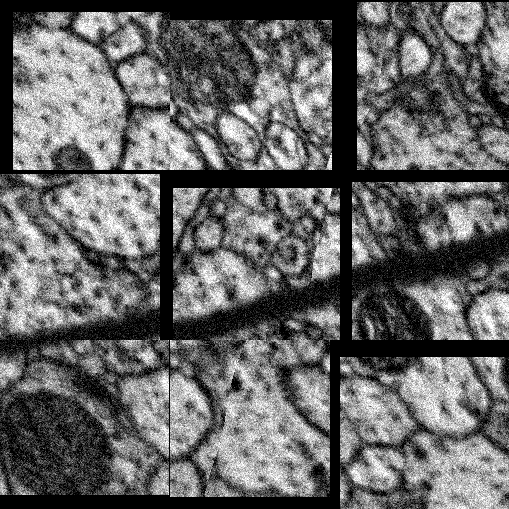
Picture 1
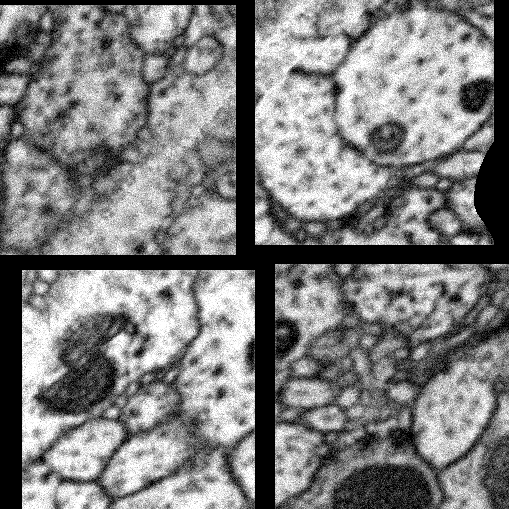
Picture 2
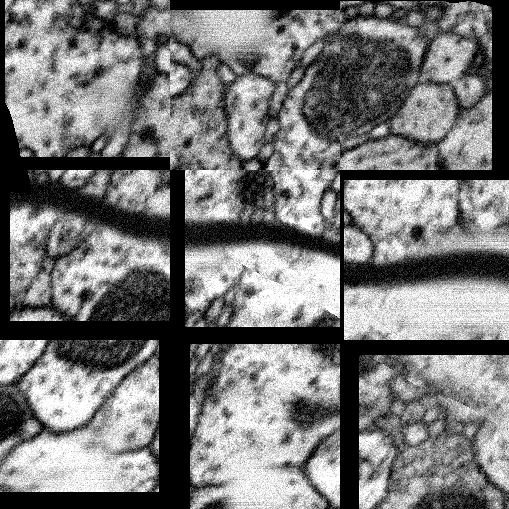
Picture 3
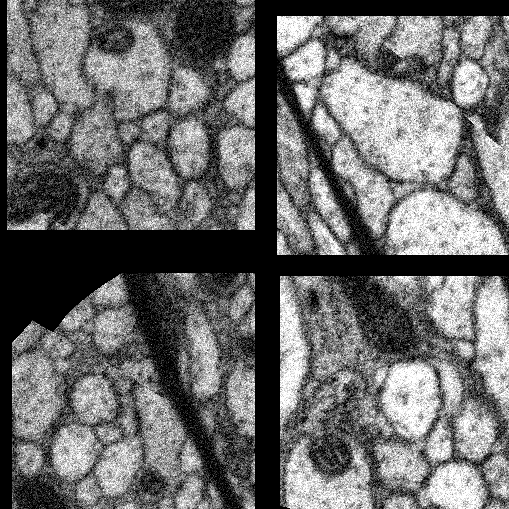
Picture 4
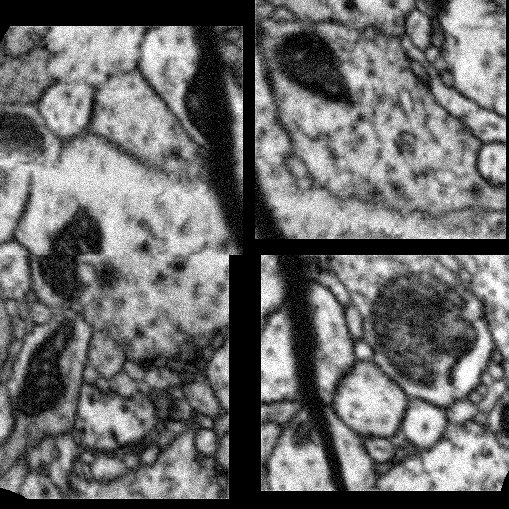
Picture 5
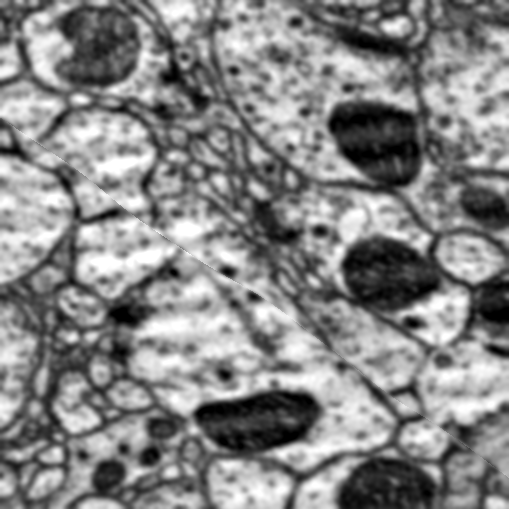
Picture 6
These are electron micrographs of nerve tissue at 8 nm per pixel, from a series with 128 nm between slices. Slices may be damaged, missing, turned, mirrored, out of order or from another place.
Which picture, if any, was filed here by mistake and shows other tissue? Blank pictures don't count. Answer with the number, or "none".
4

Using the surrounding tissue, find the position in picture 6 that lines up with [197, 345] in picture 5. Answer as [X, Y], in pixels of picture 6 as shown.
[137, 306]

